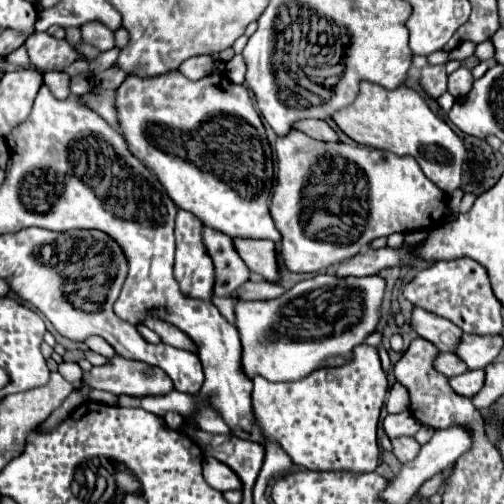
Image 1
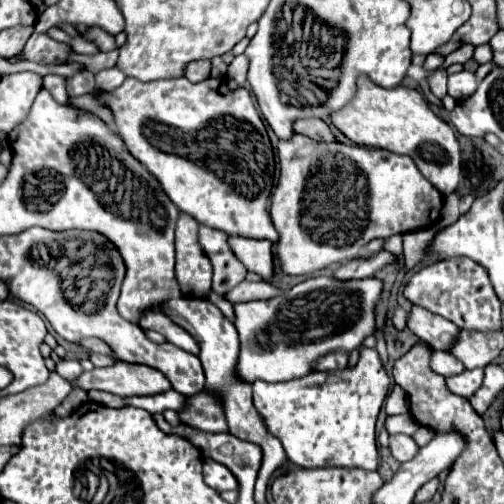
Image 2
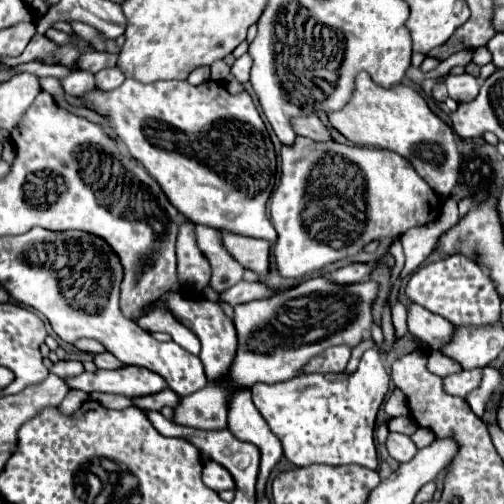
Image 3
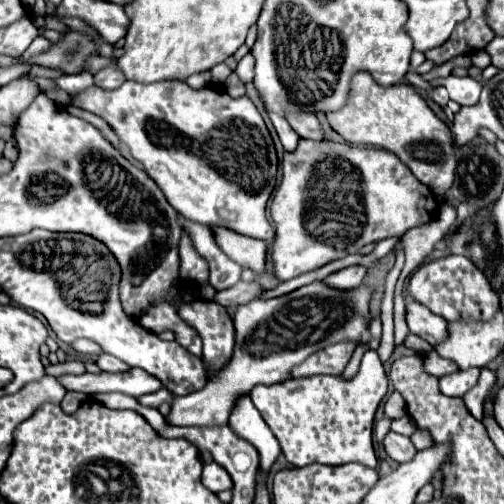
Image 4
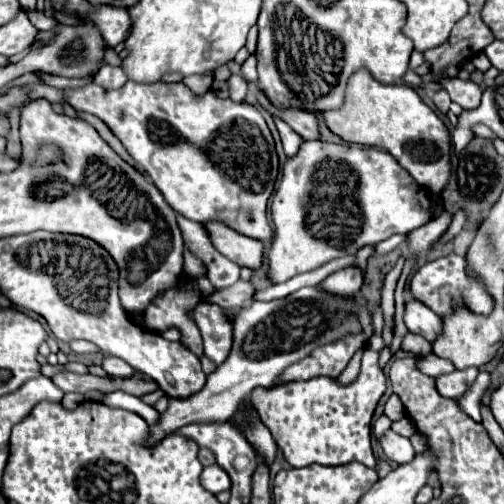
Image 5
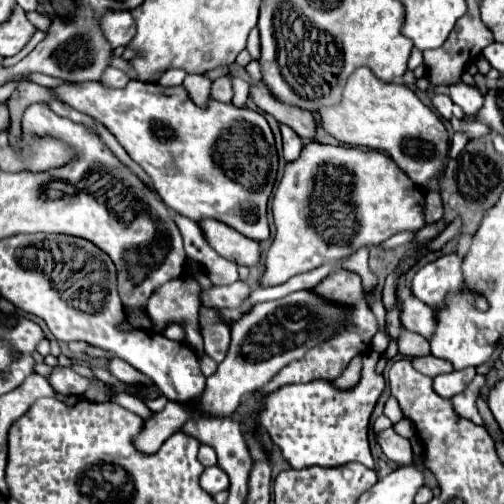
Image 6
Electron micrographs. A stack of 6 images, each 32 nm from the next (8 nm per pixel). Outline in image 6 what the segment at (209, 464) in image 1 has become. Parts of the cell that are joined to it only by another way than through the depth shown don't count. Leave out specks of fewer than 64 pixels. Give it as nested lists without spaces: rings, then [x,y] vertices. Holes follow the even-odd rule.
[[[208,466],[208,468],[204,468],[204,472],[200,476],[200,486],[214,496],[222,490],[228,490],[230,480],[228,480],[226,472],[220,466]]]

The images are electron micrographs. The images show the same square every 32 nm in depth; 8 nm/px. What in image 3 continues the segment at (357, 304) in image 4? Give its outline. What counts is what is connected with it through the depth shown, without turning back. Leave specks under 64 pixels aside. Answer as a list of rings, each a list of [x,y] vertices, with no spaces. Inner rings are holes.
[[[326,276],[310,278],[268,300],[252,300],[234,306],[234,326],[238,330],[238,354],[232,364],[236,384],[252,386],[256,382],[276,384],[304,374],[310,358],[330,346],[358,346],[370,336],[374,318],[372,302],[378,296],[378,282],[364,280],[356,284],[336,284]],[[202,388],[182,398],[184,404],[176,408],[176,424],[186,424],[200,430],[226,430],[224,392],[220,388]]]

